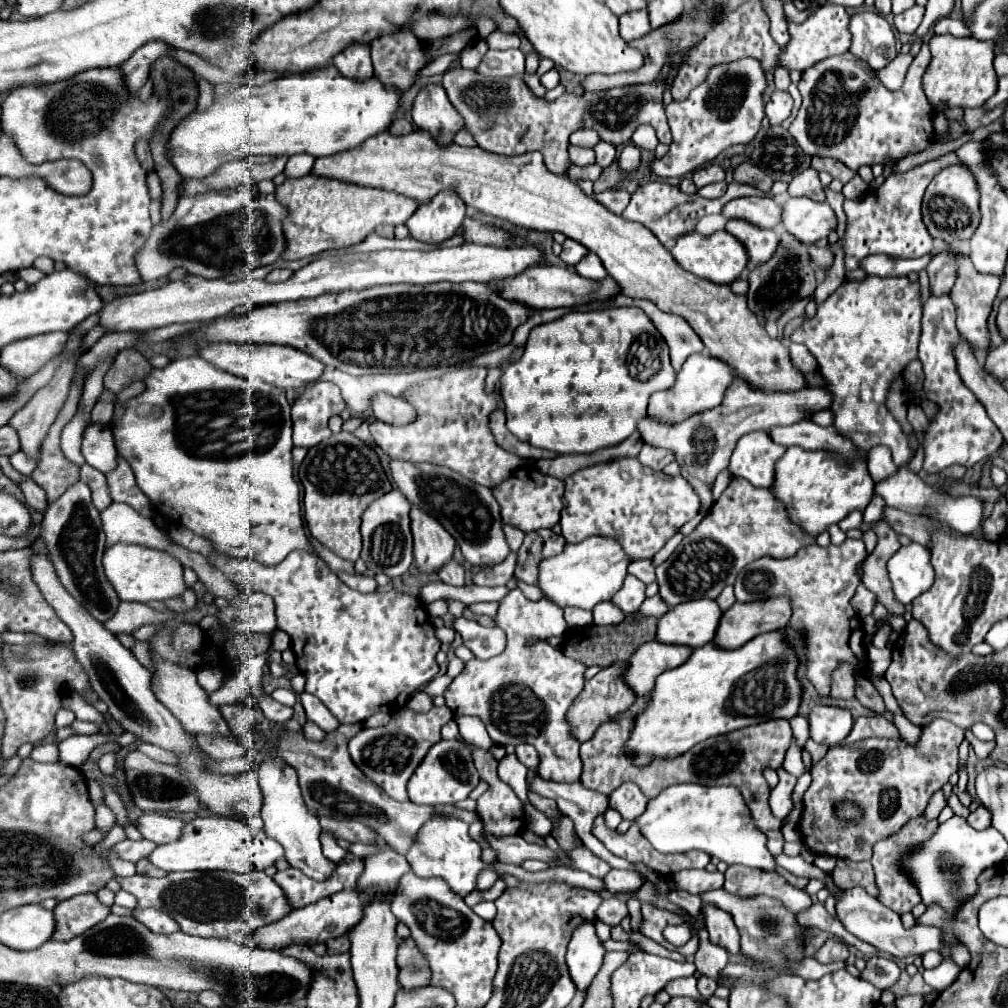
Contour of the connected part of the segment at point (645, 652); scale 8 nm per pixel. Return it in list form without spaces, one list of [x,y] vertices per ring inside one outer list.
[[[649,641],[637,649],[629,659],[625,681],[631,685],[637,697],[653,691],[655,679],[669,669],[683,665],[691,657],[693,649],[687,645],[667,645],[661,641]]]

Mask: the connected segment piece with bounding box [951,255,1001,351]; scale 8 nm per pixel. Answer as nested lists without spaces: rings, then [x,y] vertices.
[[[959,255],[959,277],[957,277],[957,285],[951,289],[951,293],[955,293],[955,305],[959,307],[959,317],[957,317],[959,335],[973,347],[973,351],[989,351],[991,339],[989,339],[987,319],[993,309],[993,301],[997,297],[999,283],[1001,283],[1001,279],[995,275],[975,273],[971,259]]]

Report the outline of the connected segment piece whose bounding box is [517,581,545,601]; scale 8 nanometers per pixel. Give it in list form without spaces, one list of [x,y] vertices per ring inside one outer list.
[[[517,581],[517,587],[525,593],[525,597],[527,599],[531,599],[531,601],[541,601],[541,599],[545,599],[545,595],[543,595],[543,591],[539,589],[539,587],[533,587],[533,585],[523,585],[521,581]]]

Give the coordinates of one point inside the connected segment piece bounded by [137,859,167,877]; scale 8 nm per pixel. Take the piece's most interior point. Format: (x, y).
(143, 867)

